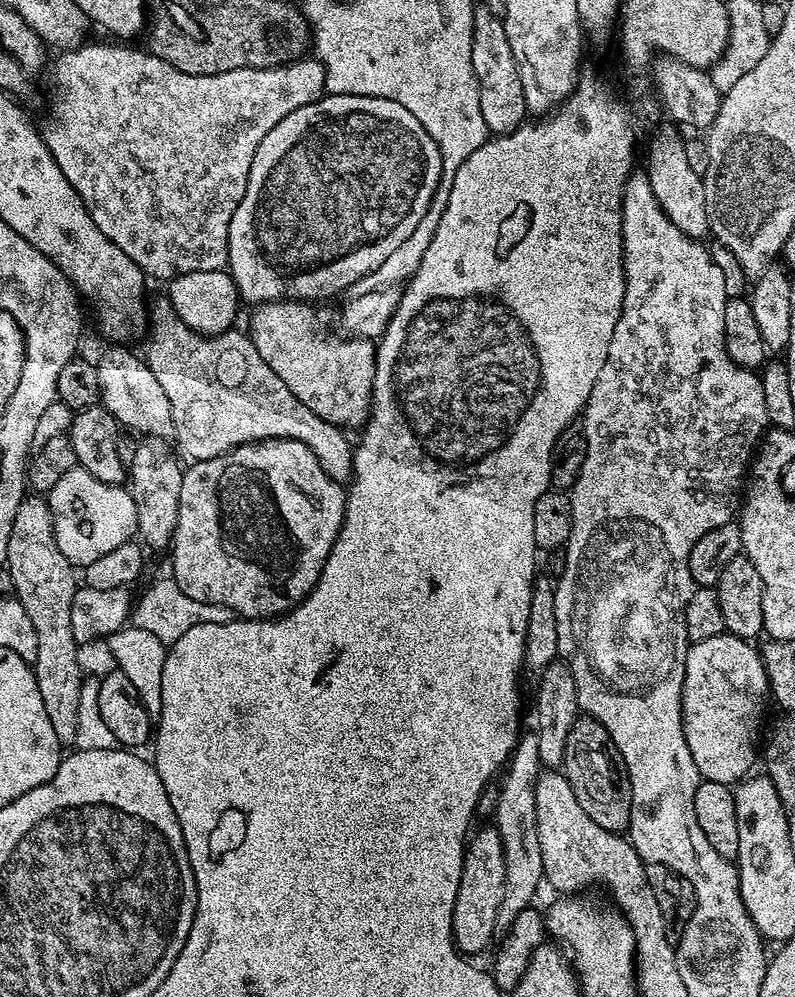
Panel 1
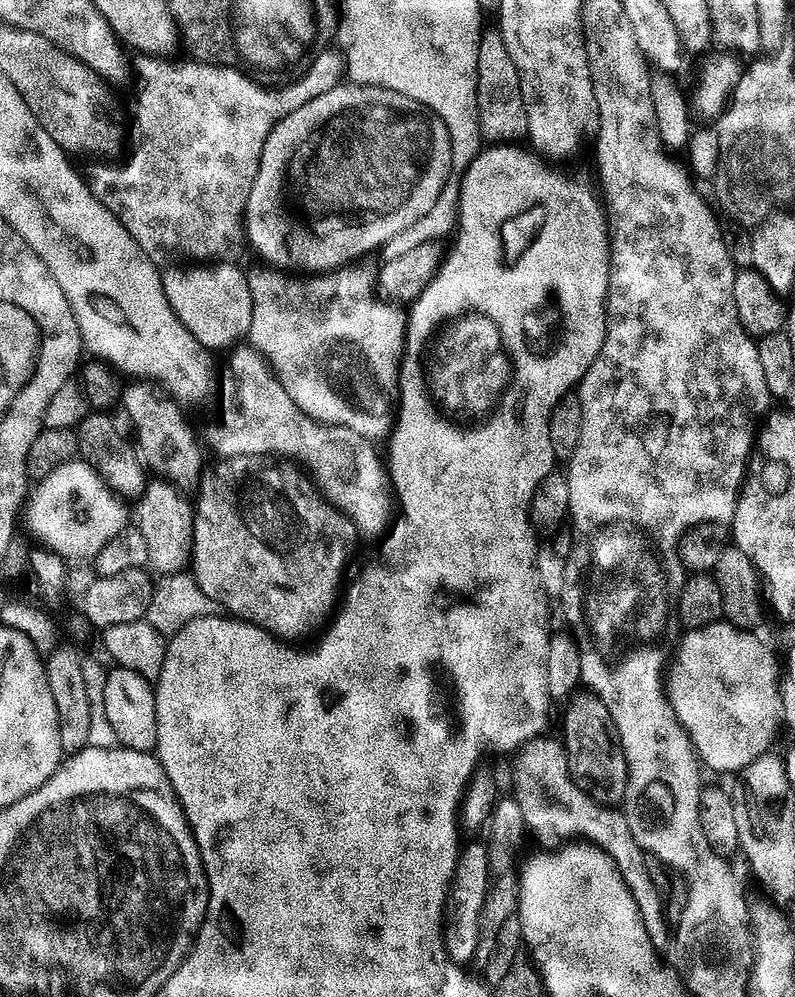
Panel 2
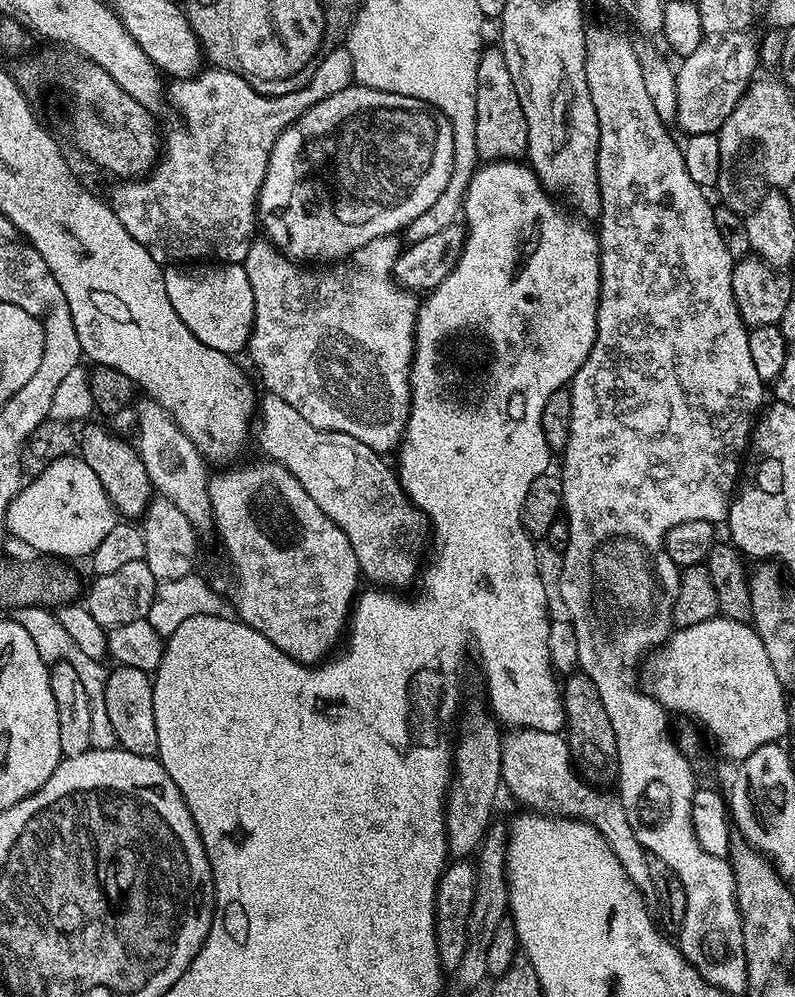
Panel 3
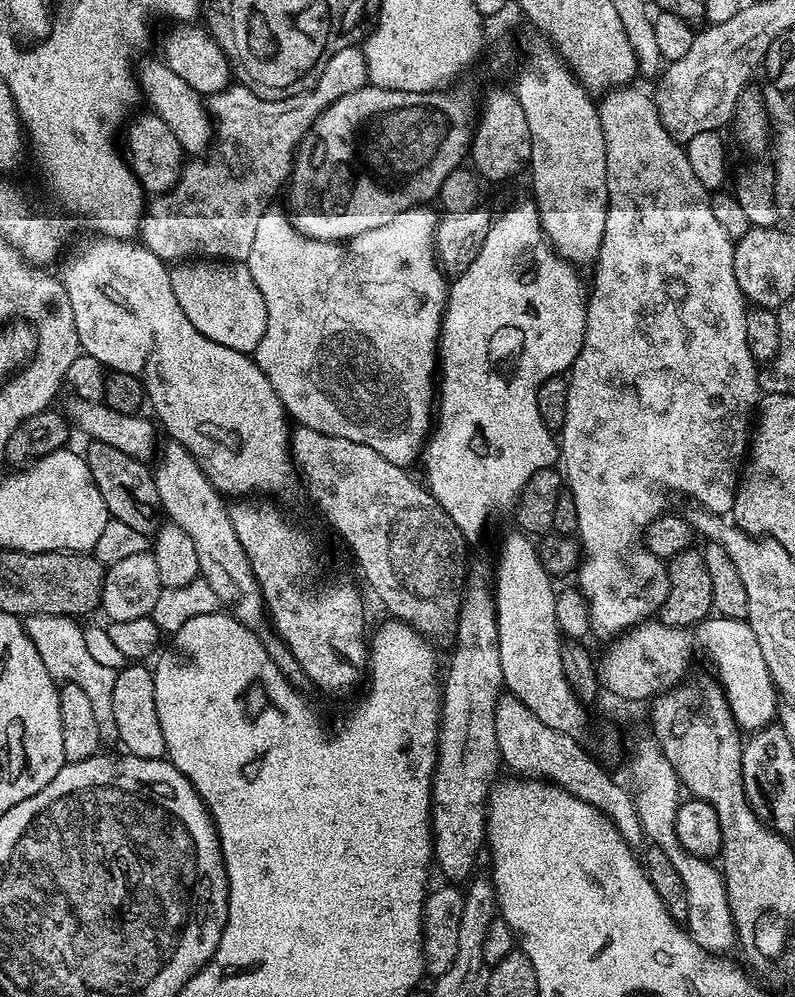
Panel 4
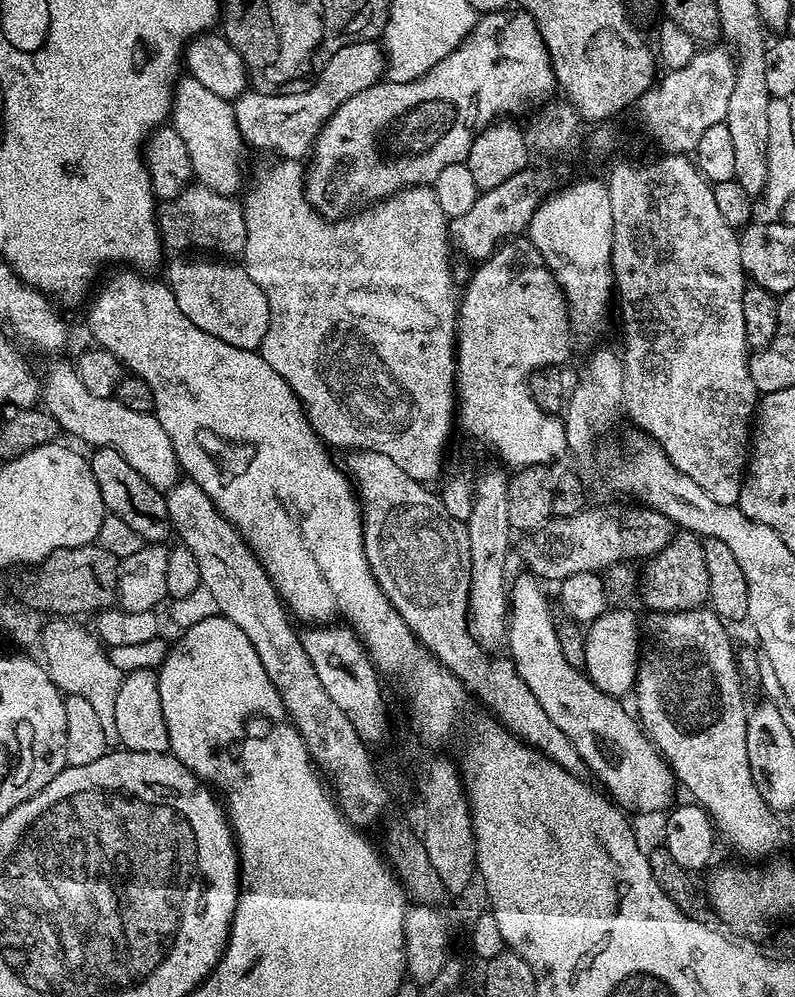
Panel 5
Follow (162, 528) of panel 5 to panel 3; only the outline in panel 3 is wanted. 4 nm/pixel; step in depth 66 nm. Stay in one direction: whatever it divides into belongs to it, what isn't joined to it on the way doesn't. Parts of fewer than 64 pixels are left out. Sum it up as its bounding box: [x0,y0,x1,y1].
[78,423,154,522]

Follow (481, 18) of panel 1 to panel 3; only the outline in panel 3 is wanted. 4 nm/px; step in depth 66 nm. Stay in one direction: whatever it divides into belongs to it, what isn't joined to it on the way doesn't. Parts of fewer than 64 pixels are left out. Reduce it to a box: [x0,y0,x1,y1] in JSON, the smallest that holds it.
[476,46,528,161]

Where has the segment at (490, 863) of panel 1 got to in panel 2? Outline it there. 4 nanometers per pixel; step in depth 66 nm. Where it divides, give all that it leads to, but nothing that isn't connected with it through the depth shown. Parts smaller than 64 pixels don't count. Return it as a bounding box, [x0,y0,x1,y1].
[444,841,491,966]

